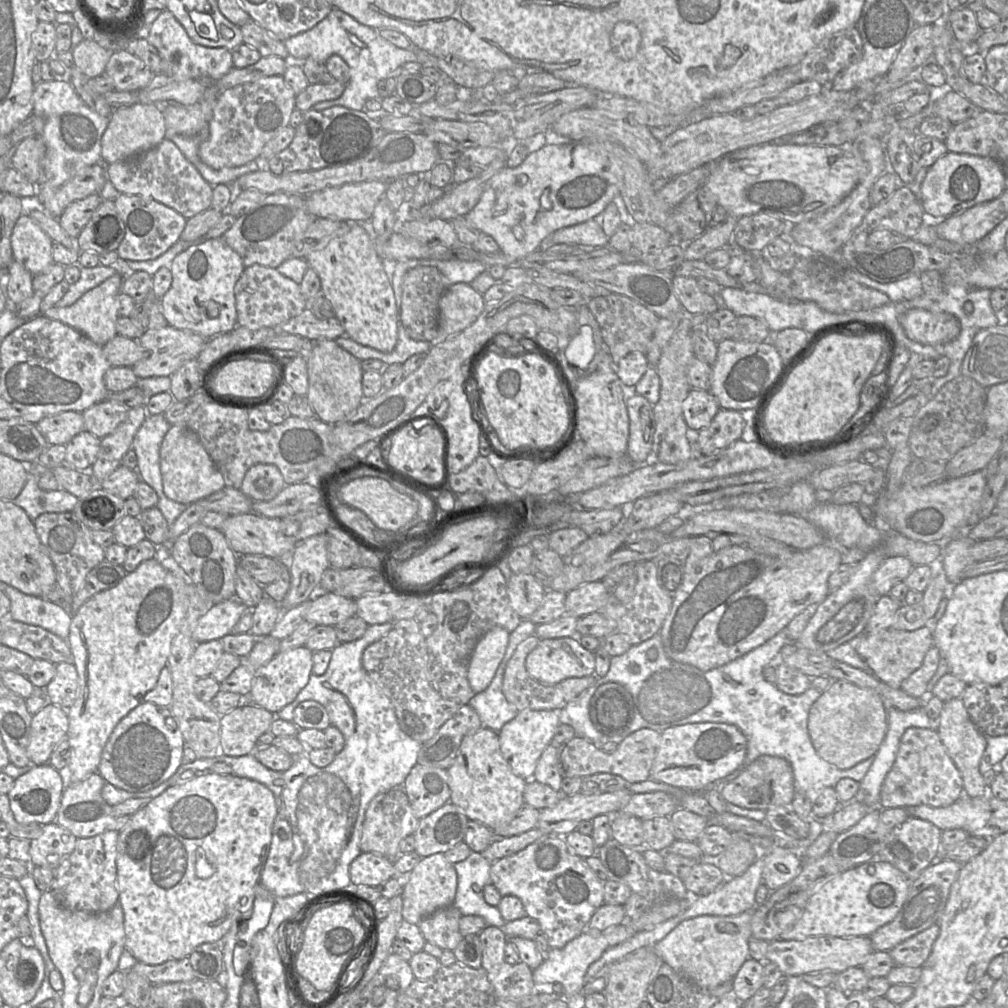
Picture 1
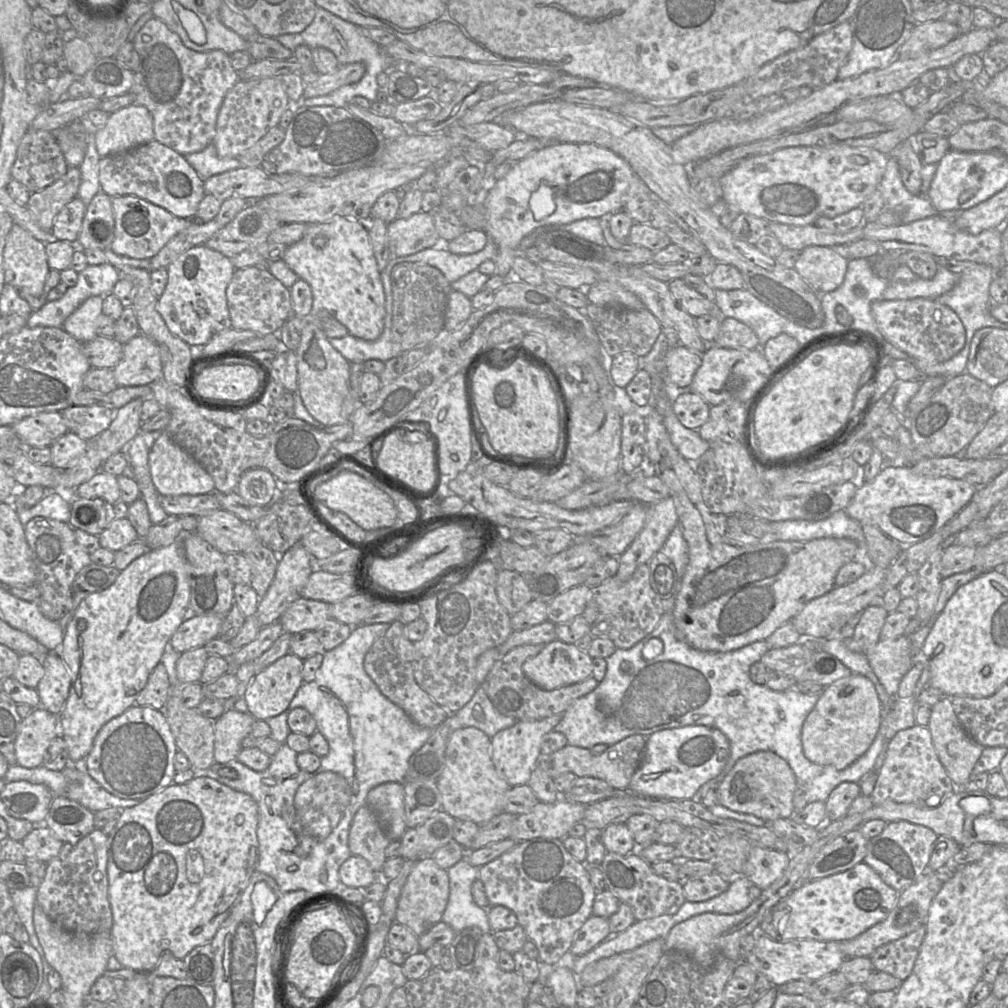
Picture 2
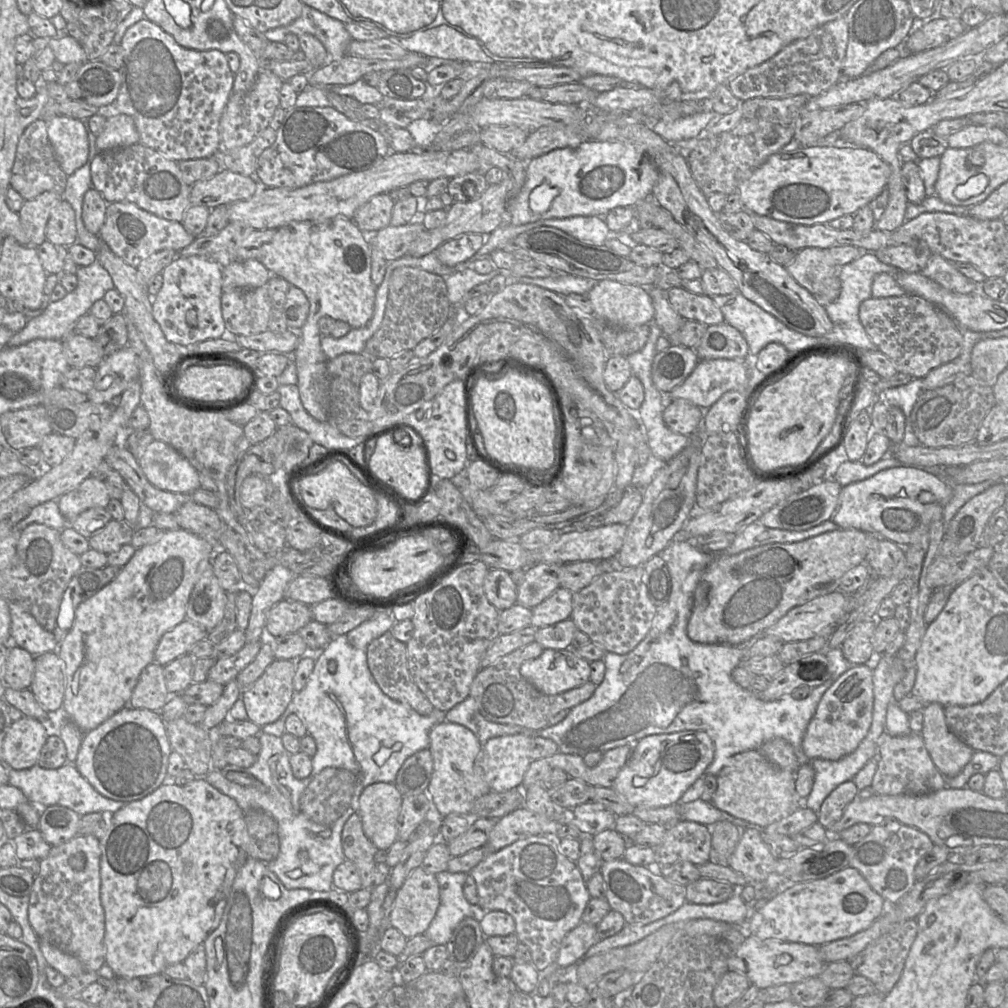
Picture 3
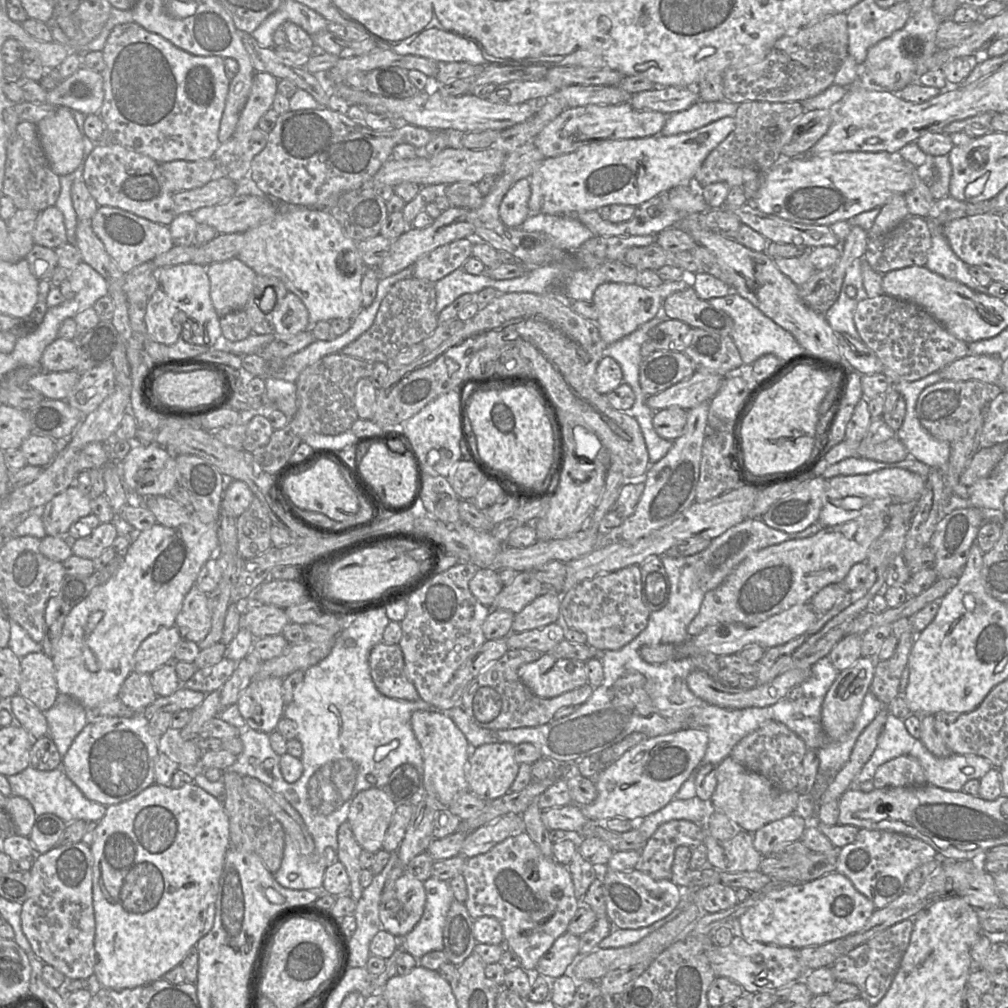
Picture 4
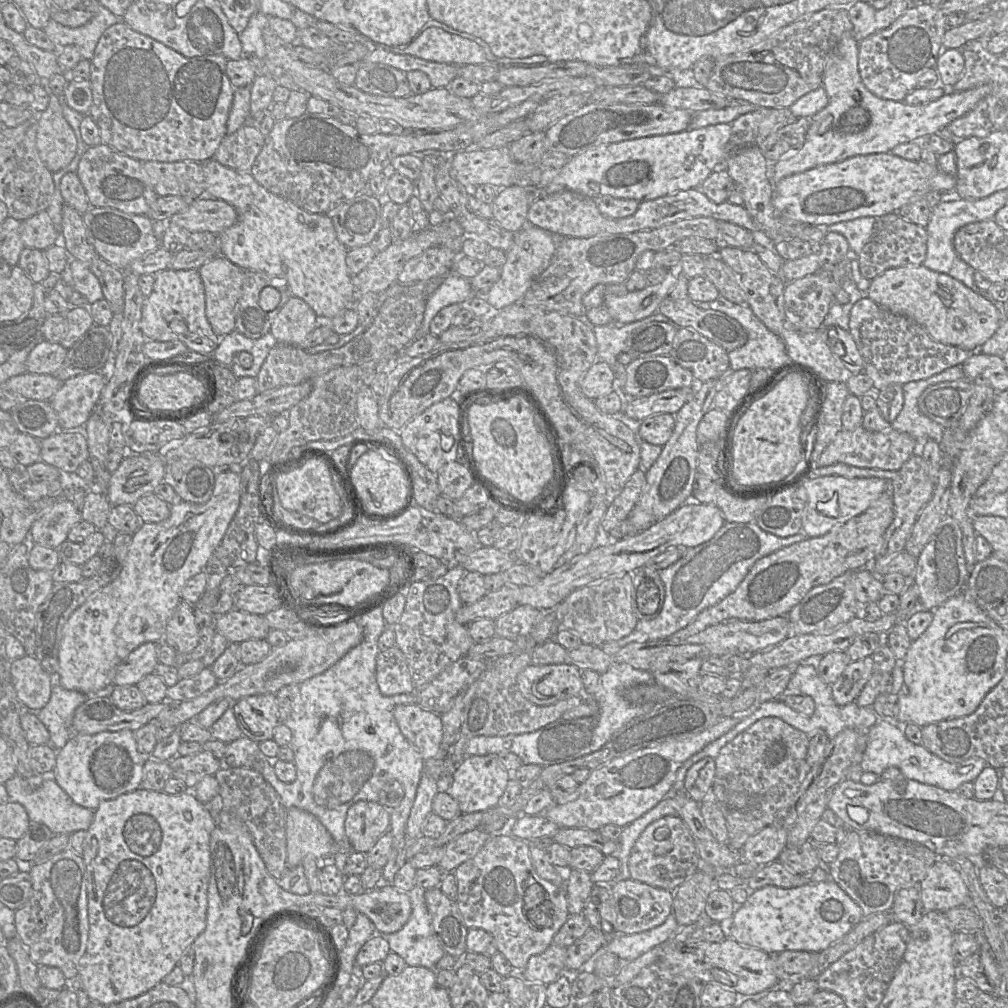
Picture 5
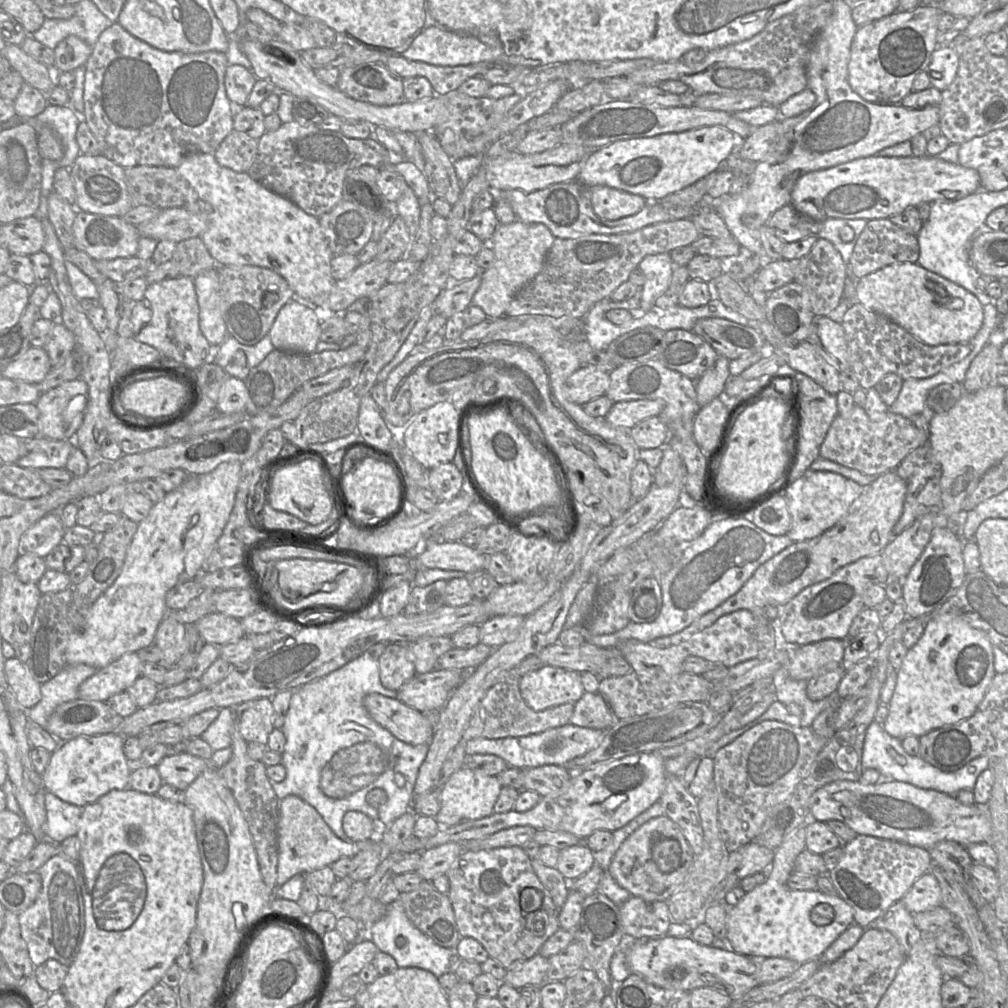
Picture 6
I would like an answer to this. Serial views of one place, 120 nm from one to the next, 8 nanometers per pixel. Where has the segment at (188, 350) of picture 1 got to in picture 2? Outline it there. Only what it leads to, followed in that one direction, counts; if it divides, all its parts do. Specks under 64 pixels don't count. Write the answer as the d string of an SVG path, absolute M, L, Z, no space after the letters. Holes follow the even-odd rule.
M138 334L123 345L123 357L112 369L118 387L149 385L162 378L162 362L157 344Z

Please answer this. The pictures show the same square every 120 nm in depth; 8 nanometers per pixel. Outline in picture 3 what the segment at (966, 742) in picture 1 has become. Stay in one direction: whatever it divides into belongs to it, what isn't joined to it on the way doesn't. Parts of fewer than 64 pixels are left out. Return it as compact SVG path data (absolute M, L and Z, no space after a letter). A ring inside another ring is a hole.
M928 703L920 734L936 768L945 778L952 778L969 763L974 750L949 730L944 711L941 704Z

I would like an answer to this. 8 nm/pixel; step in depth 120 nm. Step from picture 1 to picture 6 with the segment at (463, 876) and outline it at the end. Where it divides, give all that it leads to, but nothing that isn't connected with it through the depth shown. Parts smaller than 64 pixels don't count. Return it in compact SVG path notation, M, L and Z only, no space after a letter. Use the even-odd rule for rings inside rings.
M399 900L388 904L385 915L370 925L370 936L378 950L392 956L399 968L420 968L431 972L437 978L451 971L449 958L452 950L438 946L419 931L406 916Z

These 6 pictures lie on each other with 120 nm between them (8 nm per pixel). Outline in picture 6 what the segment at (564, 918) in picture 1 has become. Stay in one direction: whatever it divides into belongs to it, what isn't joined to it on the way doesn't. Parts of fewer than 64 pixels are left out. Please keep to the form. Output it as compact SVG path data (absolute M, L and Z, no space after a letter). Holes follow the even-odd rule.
M522 847L464 851L445 875L450 884L447 895L452 904L461 937L477 940L485 948L489 957L498 961L505 969L534 957L547 939L560 928L558 919L560 909L555 906L548 890L535 874L531 859ZM541 921L544 923L544 929L535 930L535 923Z

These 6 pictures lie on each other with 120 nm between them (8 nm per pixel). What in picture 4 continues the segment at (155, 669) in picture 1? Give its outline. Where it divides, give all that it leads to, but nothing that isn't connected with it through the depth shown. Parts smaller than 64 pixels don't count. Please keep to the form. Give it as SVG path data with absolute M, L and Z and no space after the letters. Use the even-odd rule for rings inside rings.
M195 512L191 513L187 522L176 528L155 524L141 531L122 554L118 571L66 616L52 657L59 693L70 696L88 711L117 698L123 682L133 672L138 647L151 634L175 626L185 596L195 585L204 564L216 554L217 546L217 524L204 523Z

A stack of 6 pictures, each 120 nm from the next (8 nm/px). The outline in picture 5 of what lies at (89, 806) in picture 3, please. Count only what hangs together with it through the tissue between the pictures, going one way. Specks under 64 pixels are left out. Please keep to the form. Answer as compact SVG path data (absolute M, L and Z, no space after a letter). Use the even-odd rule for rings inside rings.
M35 775L32 778L13 776L5 784L9 801L21 804L31 822L46 825L54 835L86 831L94 818L94 811L76 804L51 776Z

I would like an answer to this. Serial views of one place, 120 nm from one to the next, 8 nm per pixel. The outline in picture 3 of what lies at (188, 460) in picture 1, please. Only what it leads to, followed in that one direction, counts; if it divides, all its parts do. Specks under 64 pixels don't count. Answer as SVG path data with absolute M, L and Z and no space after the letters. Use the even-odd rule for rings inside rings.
M153 440L137 462L147 480L160 490L191 494L201 488L198 471L163 441Z

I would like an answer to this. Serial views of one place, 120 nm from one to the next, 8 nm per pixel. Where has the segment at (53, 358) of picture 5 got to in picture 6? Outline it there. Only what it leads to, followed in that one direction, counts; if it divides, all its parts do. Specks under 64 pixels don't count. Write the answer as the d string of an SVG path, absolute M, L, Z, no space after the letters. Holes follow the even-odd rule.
M30 346L18 359L2 368L1 376L38 384L52 368L49 356L43 347Z

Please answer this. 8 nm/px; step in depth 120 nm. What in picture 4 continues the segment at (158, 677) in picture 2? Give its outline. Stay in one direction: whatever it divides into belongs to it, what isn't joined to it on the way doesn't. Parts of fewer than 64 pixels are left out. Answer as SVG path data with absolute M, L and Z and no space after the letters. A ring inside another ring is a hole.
M132 672L123 682L117 698L133 710L143 710L156 699L149 674Z

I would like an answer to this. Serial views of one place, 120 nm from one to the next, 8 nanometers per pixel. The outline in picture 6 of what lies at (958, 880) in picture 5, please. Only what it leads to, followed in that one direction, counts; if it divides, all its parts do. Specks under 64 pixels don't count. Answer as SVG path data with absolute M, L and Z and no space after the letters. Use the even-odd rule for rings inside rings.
M930 872L922 875L902 897L901 902L912 914L941 906L941 889L936 877Z

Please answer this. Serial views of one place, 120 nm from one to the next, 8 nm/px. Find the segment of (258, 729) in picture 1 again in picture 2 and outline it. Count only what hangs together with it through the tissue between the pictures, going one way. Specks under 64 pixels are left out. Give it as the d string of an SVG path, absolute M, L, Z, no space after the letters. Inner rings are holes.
M234 709L225 711L214 721L216 763L237 760L242 750L242 741L251 734L255 721L256 719L249 712L242 713Z

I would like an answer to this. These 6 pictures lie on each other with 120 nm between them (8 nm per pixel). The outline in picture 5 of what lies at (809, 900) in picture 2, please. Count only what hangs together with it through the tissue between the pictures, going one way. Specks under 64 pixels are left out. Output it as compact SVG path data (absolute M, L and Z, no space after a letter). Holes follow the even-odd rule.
M832 879L794 888L769 885L750 892L747 900L738 905L728 922L727 937L771 955L787 950L821 952L846 935L864 917L859 905Z

